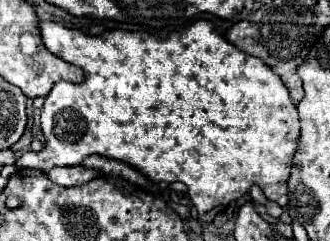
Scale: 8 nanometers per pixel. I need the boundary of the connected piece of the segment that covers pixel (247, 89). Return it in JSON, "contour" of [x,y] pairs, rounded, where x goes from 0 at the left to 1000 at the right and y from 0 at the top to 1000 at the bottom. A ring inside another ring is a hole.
{"contour":[[[621,83],[591,87],[579,112],[567,112],[555,129],[530,129],[506,154],[452,145],[452,133],[442,129],[403,137],[403,129],[330,124],[312,141],[297,149],[252,145],[233,120],[206,116],[185,95],[161,95],[161,87],[130,87],[124,95],[124,145],[130,145],[130,170],[136,170],[142,203],[161,228],[203,253],[203,261],[245,270],[245,286],[258,295],[258,336],[245,353],[173,344],[155,369],[155,386],[136,402],[136,436],[124,452],[124,544],[130,544],[130,568],[136,568],[130,618],[112,631],[76,631],[64,660],[52,660],[55,701],[88,697],[148,710],[155,693],[215,693],[215,685],[245,685],[252,660],[270,651],[270,643],[306,643],[306,651],[324,651],[324,660],[373,668],[373,676],[397,685],[409,710],[433,718],[458,759],[488,759],[488,751],[500,751],[500,759],[524,759],[524,751],[561,759],[567,768],[567,809],[597,867],[597,909],[615,917],[615,925],[639,925],[658,884],[670,884],[700,834],[755,801],[755,784],[767,768],[785,768],[797,809],[815,834],[833,834],[852,859],[864,859],[876,842],[870,734],[882,726],[888,643],[900,635],[900,577],[906,577],[900,444],[882,419],[882,402],[870,386],[870,361],[845,336],[845,320],[833,303],[821,303],[821,286],[809,286],[809,270],[797,270],[797,253],[736,220],[730,203],[712,203],[712,187],[700,187],[688,162],[670,154],[645,95]]]}

